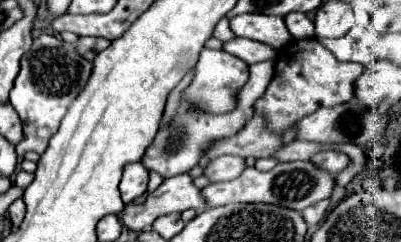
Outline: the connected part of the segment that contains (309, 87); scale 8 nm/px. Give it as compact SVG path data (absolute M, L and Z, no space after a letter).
M313 38L291 40L283 50L279 50L275 60L275 76L267 86L267 92L255 102L255 112L263 114L269 120L269 128L275 134L281 134L283 128L315 112L319 106L335 106L349 102L355 96L353 82L357 80L357 76L361 76L363 70L365 66L361 64L337 60Z

